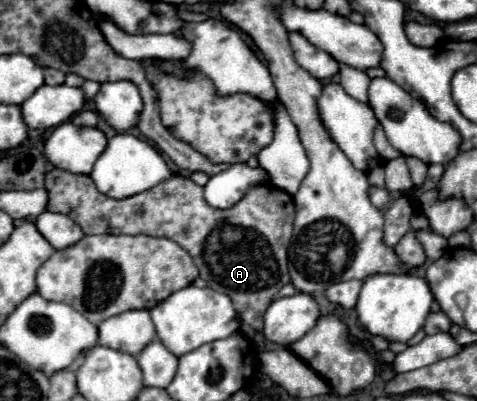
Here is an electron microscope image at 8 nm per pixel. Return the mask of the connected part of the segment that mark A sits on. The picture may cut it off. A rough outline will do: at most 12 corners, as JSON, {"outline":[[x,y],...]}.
{"outline":[[46,174],[48,210],[86,234],[164,236],[242,322],[290,282],[296,210],[272,184],[228,210],[174,176],[114,200]]}

